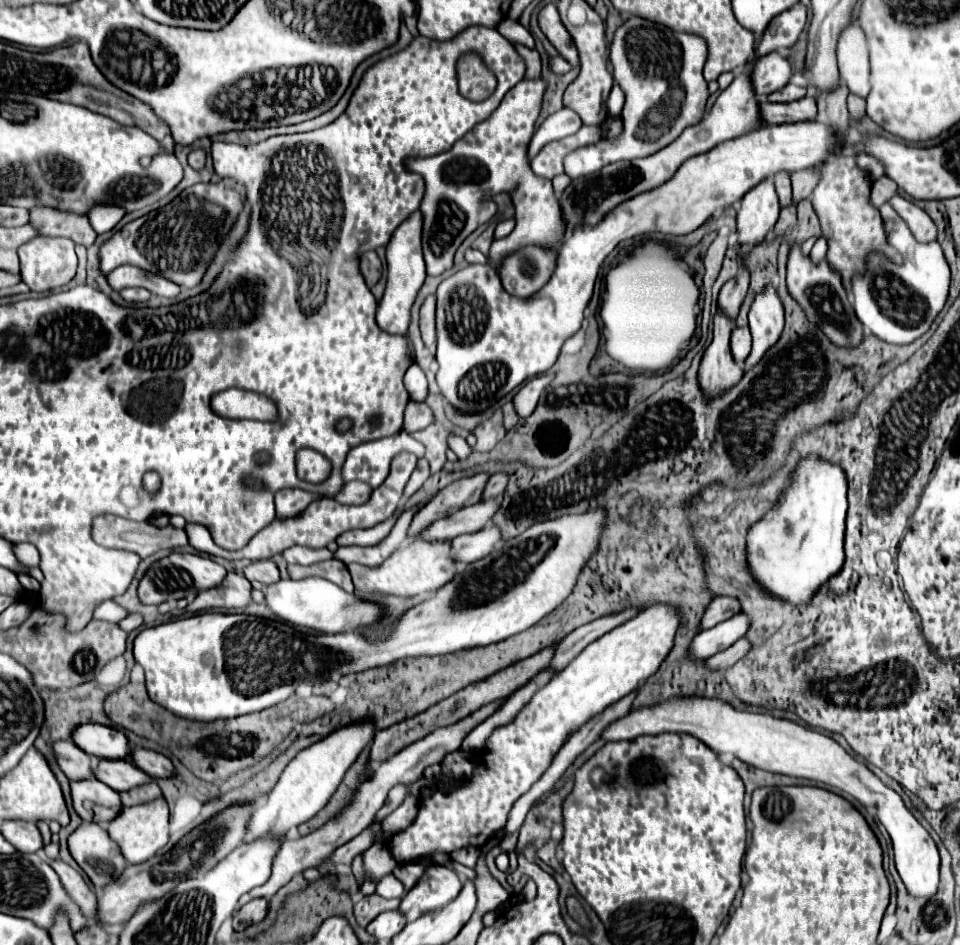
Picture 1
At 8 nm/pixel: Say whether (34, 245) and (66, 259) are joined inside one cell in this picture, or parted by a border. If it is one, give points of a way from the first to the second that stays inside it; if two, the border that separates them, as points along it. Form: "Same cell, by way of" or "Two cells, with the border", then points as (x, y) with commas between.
Same cell, by way of (50, 254)

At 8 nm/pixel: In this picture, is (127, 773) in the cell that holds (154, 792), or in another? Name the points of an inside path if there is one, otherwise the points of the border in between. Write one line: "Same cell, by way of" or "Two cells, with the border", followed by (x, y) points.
Two cells, with the border (119, 793), (130, 791), (132, 788), (136, 788), (136, 786), (141, 786), (142, 784), (151, 782), (153, 779)

